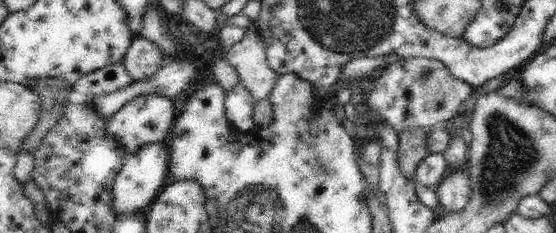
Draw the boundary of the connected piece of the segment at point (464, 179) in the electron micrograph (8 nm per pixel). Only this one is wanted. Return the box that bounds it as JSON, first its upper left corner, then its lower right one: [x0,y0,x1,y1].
[435,170,472,213]

